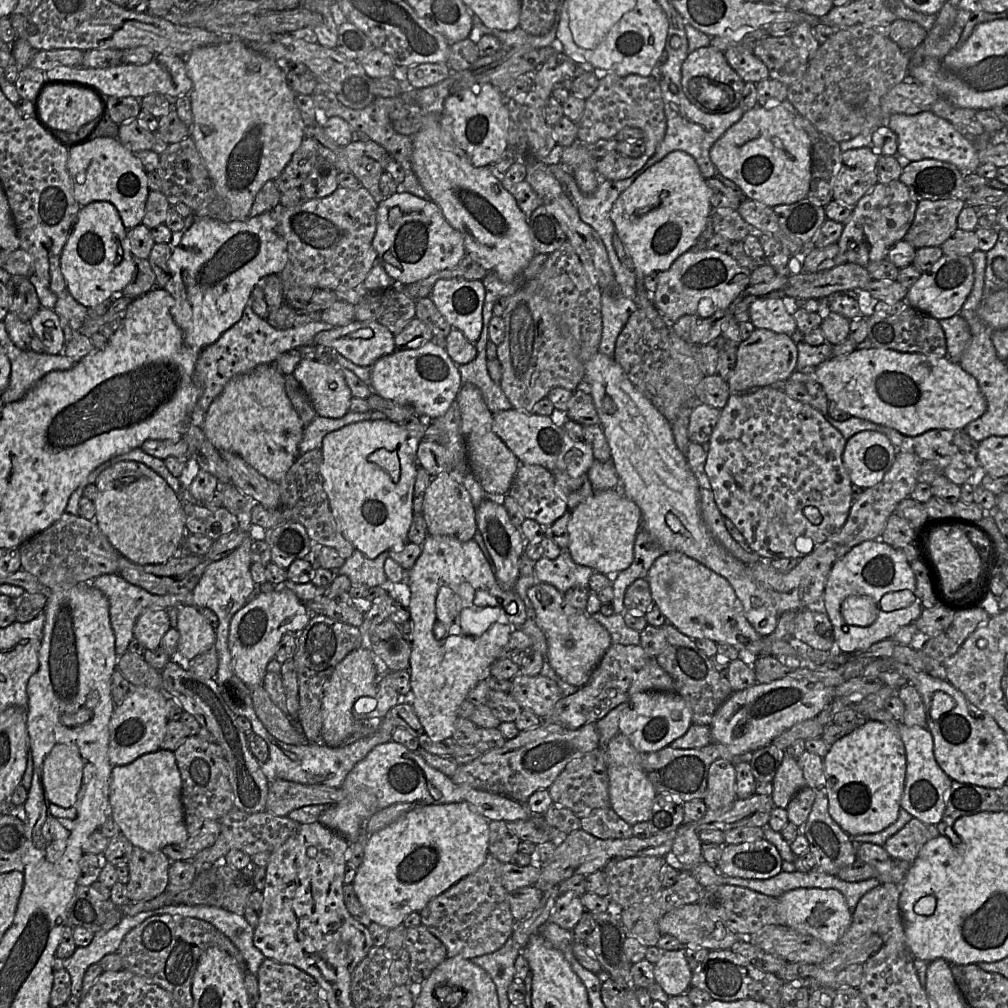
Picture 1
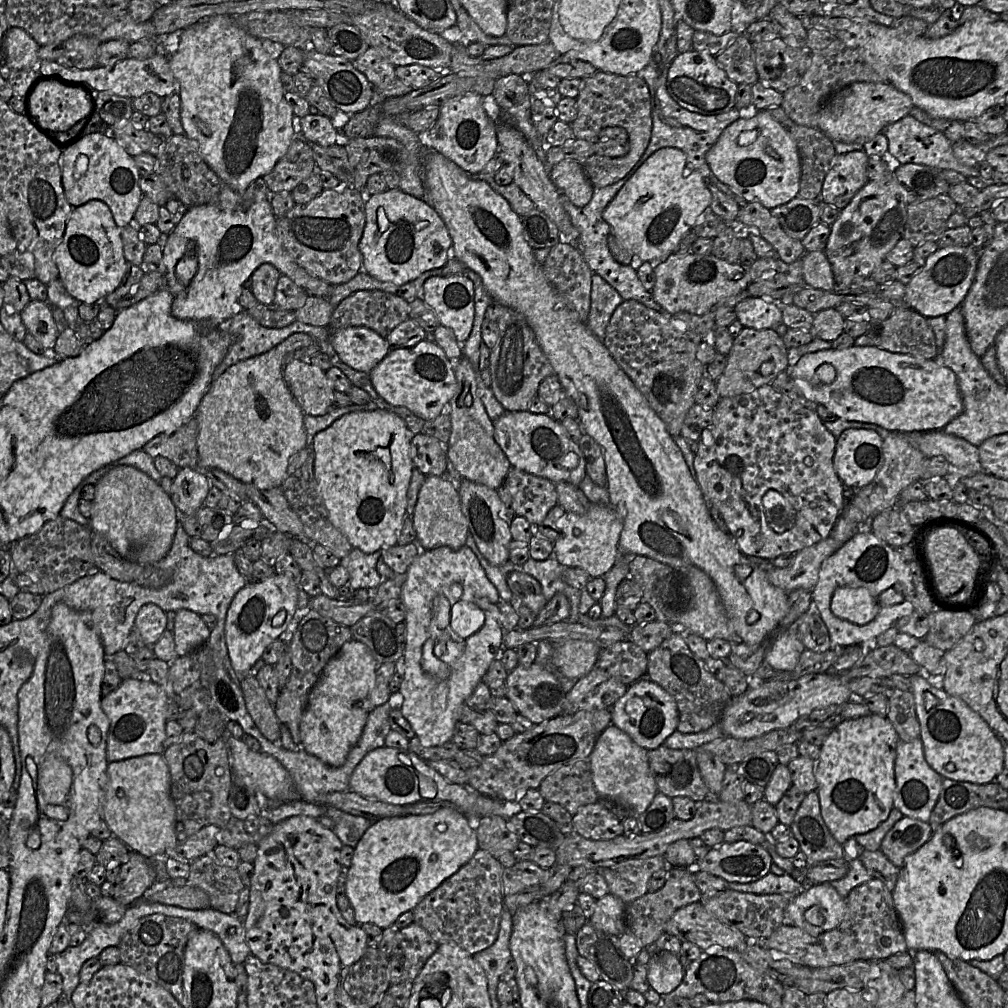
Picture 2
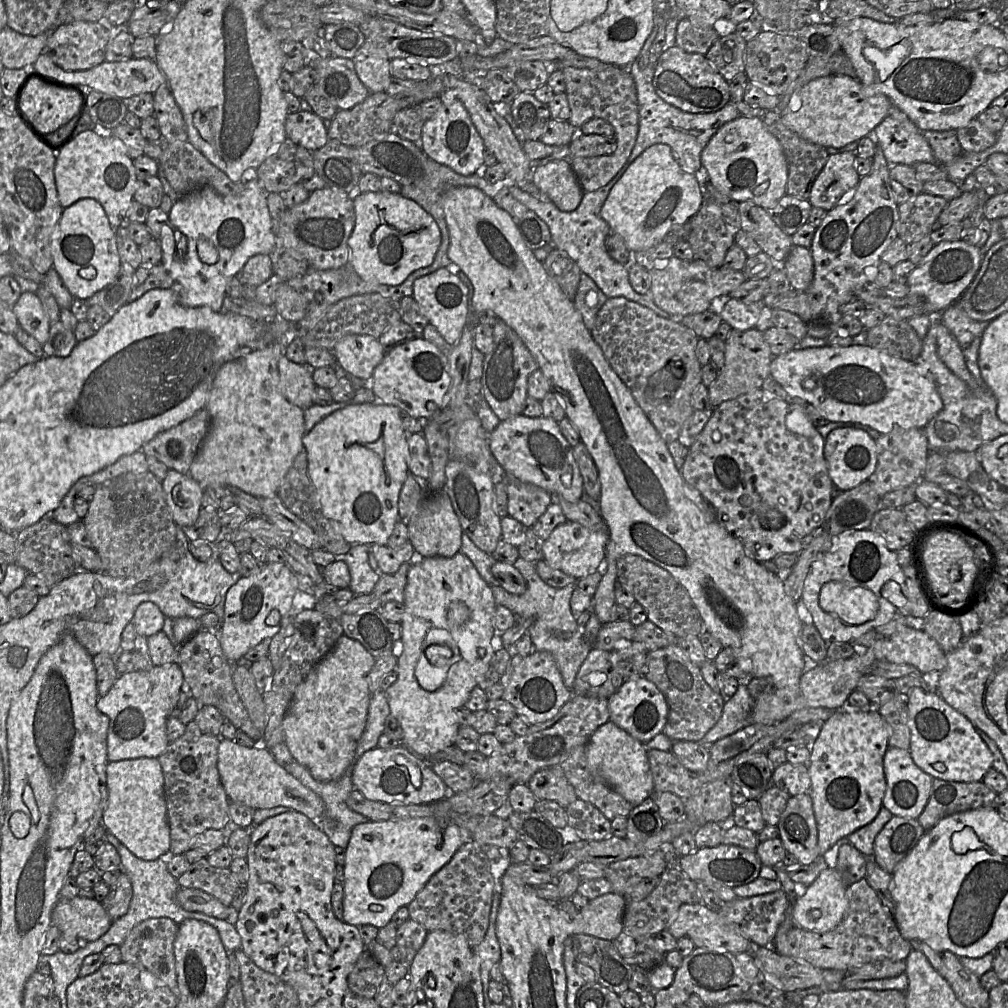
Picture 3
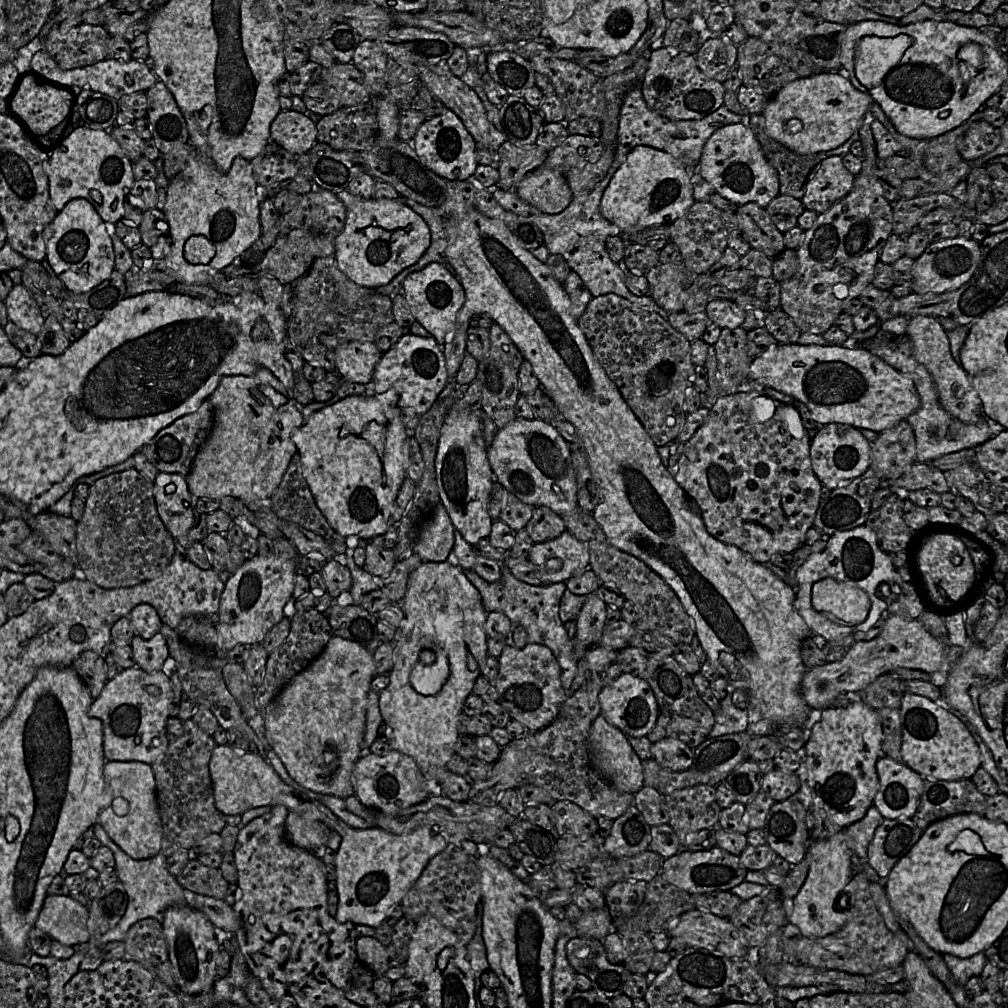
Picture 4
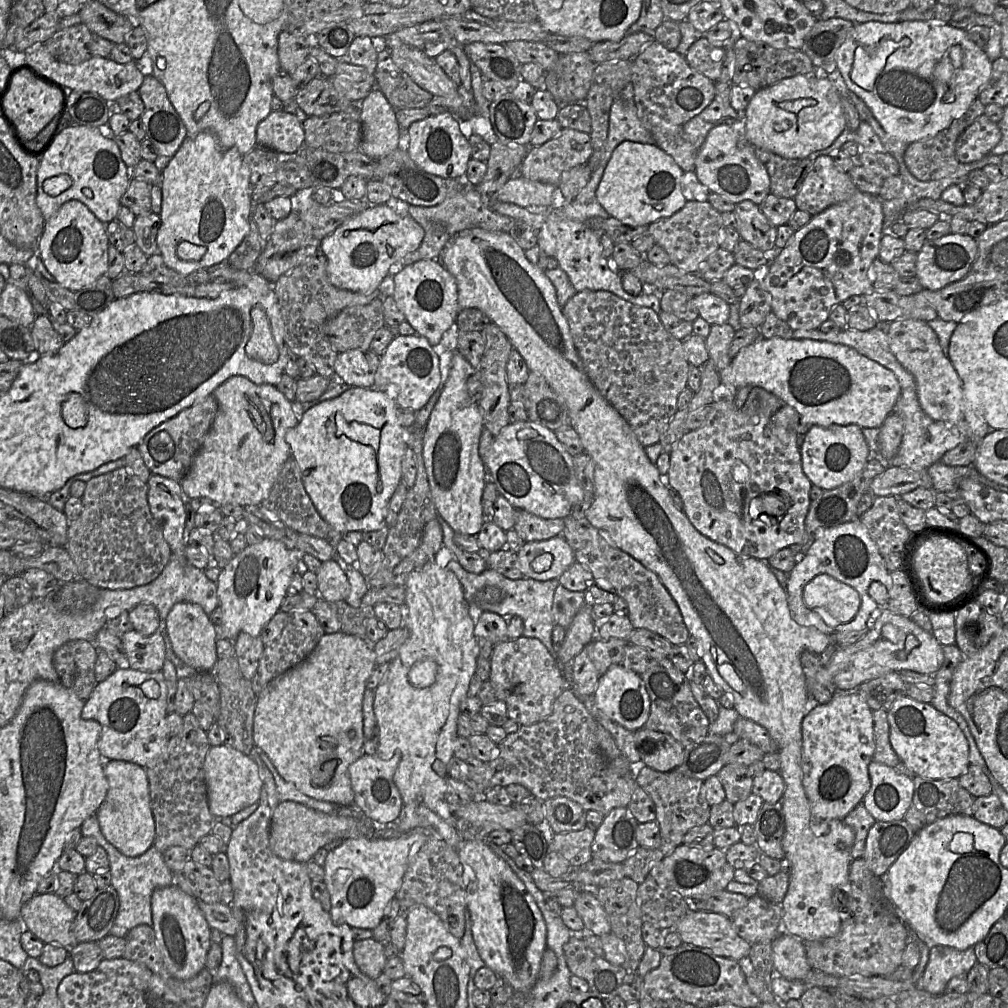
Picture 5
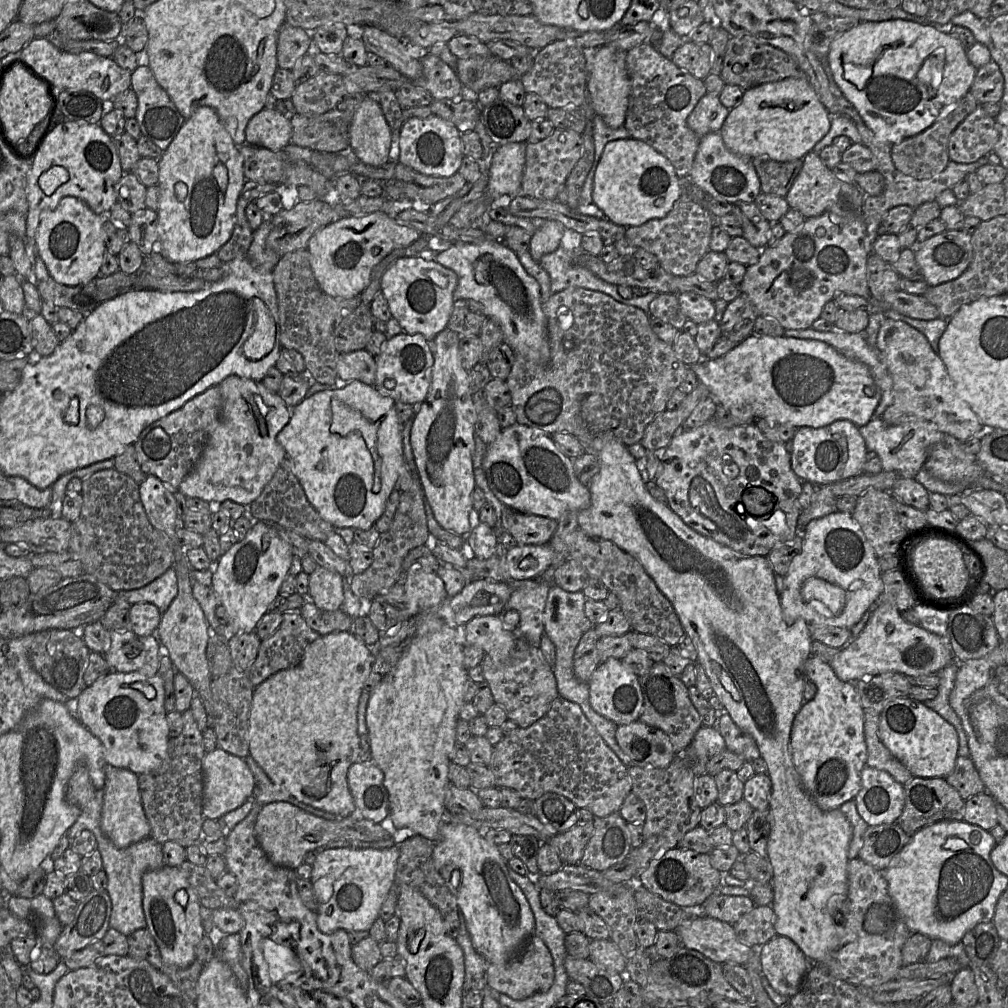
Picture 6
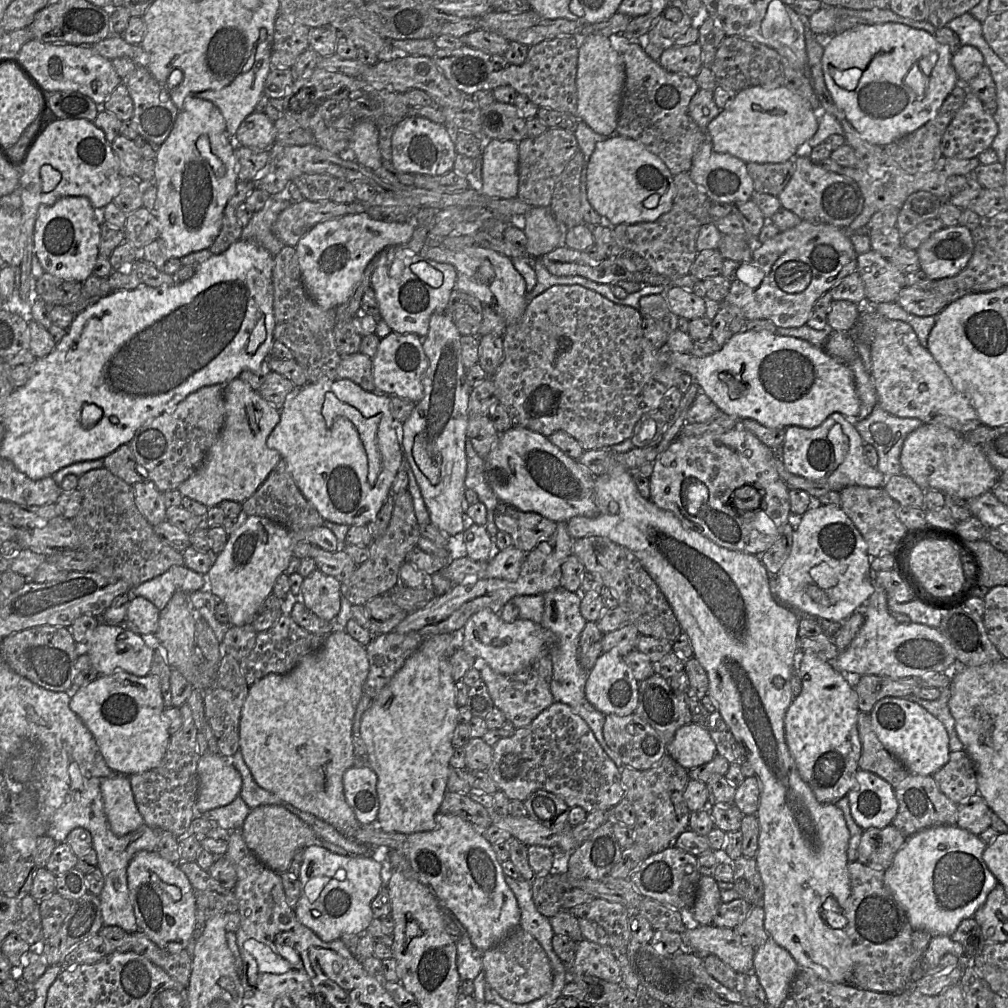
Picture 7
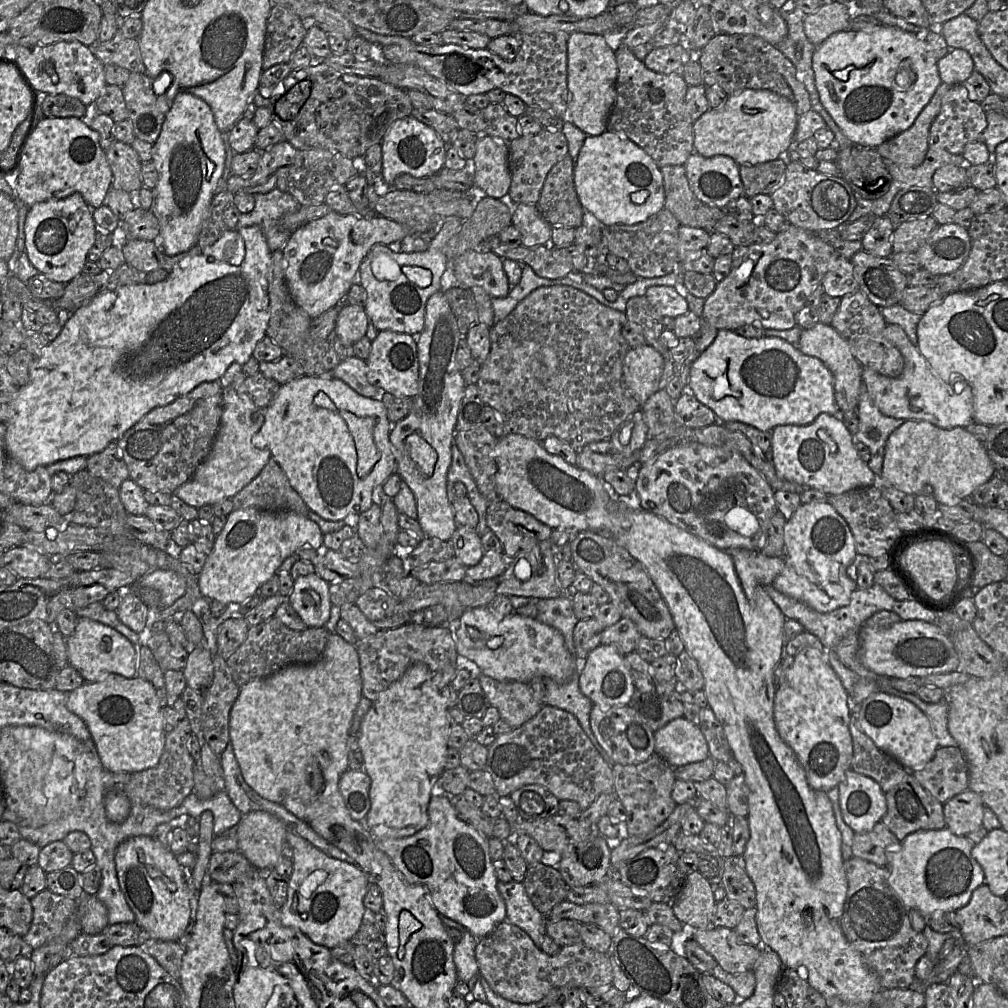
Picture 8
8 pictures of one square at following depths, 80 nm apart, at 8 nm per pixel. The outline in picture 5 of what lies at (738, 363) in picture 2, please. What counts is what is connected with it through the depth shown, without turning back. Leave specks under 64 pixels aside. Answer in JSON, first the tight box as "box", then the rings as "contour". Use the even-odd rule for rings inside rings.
{"box":[705,324,736,371],"contour":[[[730,324],[711,325],[709,335],[705,338],[709,359],[718,371],[727,368],[733,357],[730,346],[736,334],[736,329]]]}

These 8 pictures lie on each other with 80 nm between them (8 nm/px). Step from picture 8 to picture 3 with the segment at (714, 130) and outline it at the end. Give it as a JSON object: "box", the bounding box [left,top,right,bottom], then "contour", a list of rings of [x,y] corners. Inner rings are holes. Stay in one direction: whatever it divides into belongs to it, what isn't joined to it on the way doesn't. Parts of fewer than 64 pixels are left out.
{"box":[780,75,892,148],"contour":[[[831,75],[816,78],[795,91],[780,115],[783,124],[802,138],[826,148],[841,148],[872,135],[875,127],[889,116],[892,106],[886,95],[864,85],[856,77]]]}

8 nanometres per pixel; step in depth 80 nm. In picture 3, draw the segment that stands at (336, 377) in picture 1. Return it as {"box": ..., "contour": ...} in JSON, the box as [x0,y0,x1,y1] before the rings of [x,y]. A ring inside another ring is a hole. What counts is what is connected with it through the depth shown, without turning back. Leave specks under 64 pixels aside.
{"box":[278,355,316,409],"contour":[[[282,355],[278,360],[278,372],[282,393],[290,403],[302,409],[313,405],[313,391],[316,384],[310,367],[291,362]]]}

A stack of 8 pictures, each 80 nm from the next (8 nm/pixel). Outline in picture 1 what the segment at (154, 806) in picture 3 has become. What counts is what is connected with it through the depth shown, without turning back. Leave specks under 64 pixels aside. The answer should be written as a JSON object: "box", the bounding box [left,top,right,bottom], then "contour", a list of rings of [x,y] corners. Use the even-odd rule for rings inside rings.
{"box":[110,749,189,852],"contour":[[[159,749],[126,765],[113,765],[110,783],[111,817],[134,847],[148,852],[184,842],[189,837],[181,800],[182,781],[173,751]]]}

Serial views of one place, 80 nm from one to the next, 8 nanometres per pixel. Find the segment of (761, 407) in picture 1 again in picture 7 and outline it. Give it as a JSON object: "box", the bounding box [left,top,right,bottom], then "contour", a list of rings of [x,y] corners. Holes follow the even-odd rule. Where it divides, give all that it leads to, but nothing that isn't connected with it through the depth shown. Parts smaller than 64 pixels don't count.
{"box":[649,427,792,556],"contour":[[[740,427],[695,437],[678,436],[653,461],[653,472],[649,478],[649,500],[672,513],[684,527],[696,531],[718,546],[761,556],[785,532],[792,515],[790,489],[777,472],[776,457],[776,452],[764,445],[754,434]],[[744,485],[753,486],[762,494],[761,505],[755,511],[741,512],[734,508],[734,493]]]}

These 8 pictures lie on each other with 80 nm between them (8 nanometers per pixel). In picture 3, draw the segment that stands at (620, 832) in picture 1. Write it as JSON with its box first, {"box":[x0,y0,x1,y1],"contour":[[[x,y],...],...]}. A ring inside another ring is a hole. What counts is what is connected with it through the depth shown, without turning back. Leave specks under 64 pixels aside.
{"box":[561,799,613,843],"contour":[[[577,799],[565,808],[568,825],[561,829],[564,843],[568,841],[601,841],[613,836],[611,821],[593,804]]]}

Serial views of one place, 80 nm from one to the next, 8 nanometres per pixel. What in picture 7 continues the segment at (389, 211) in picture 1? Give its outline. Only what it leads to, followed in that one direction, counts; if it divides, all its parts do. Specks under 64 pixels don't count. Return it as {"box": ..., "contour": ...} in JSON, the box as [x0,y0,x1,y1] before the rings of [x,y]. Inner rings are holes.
{"box":[295,214,415,308],"contour":[[[365,214],[318,223],[295,247],[305,289],[322,308],[337,308],[353,295],[368,264],[387,248],[408,243],[414,231],[415,221],[412,219],[409,222],[385,222]]]}

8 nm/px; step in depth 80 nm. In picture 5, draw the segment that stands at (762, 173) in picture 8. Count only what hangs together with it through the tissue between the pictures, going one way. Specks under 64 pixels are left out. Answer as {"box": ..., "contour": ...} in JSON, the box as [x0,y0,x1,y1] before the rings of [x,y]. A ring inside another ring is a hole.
{"box":[755,148,814,198],"contour":[[[759,148],[755,154],[769,174],[770,194],[785,198],[797,195],[814,162],[811,157],[789,159]]]}

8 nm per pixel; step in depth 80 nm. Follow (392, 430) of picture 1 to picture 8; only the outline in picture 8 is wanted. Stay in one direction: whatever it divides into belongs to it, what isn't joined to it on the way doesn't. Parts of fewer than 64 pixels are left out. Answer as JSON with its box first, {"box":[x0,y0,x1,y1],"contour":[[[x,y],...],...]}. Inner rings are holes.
{"box":[260,375,395,521],"contour":[[[304,375],[281,385],[265,408],[260,433],[272,458],[281,466],[289,483],[307,507],[321,517],[343,521],[350,514],[361,514],[372,504],[373,489],[395,473],[395,456],[390,442],[392,424],[380,400],[364,397],[340,379]]]}

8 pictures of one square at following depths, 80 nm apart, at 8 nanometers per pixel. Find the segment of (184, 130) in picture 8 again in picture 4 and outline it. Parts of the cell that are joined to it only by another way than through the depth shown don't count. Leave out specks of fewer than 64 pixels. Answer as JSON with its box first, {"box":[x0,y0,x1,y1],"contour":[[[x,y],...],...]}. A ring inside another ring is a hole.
{"box":[151,157,265,285],"contour":[[[237,157],[233,160],[231,168],[226,173],[220,172],[208,161],[208,159],[193,159],[178,178],[174,178],[170,181],[171,182],[166,191],[166,204],[163,209],[163,213],[166,216],[168,223],[168,233],[161,235],[158,238],[157,243],[151,248],[153,259],[164,260],[167,267],[177,274],[180,282],[187,284],[209,285],[209,283],[211,283],[211,278],[221,272],[223,268],[232,264],[245,250],[251,247],[261,237],[262,229],[259,214],[260,204],[263,201],[262,188],[265,187],[261,187],[257,184],[250,161],[241,157]]]}

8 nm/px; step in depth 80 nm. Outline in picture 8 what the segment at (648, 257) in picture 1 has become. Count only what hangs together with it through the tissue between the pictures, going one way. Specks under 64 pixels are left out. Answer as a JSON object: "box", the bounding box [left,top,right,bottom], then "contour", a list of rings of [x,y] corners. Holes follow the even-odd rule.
{"box":[574,130,665,225],"contour":[[[610,130],[585,138],[575,159],[574,184],[581,205],[605,225],[641,223],[665,206],[661,167],[628,137]]]}

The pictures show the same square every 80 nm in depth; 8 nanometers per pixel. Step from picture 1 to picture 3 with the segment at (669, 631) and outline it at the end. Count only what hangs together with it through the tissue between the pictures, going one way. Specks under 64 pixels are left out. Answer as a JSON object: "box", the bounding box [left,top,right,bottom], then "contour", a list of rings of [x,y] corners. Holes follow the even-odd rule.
{"box":[644,644,726,742],"contour":[[[676,644],[649,652],[644,677],[663,693],[668,704],[668,717],[662,731],[672,741],[698,742],[718,722],[726,698],[705,682],[701,668]]]}

